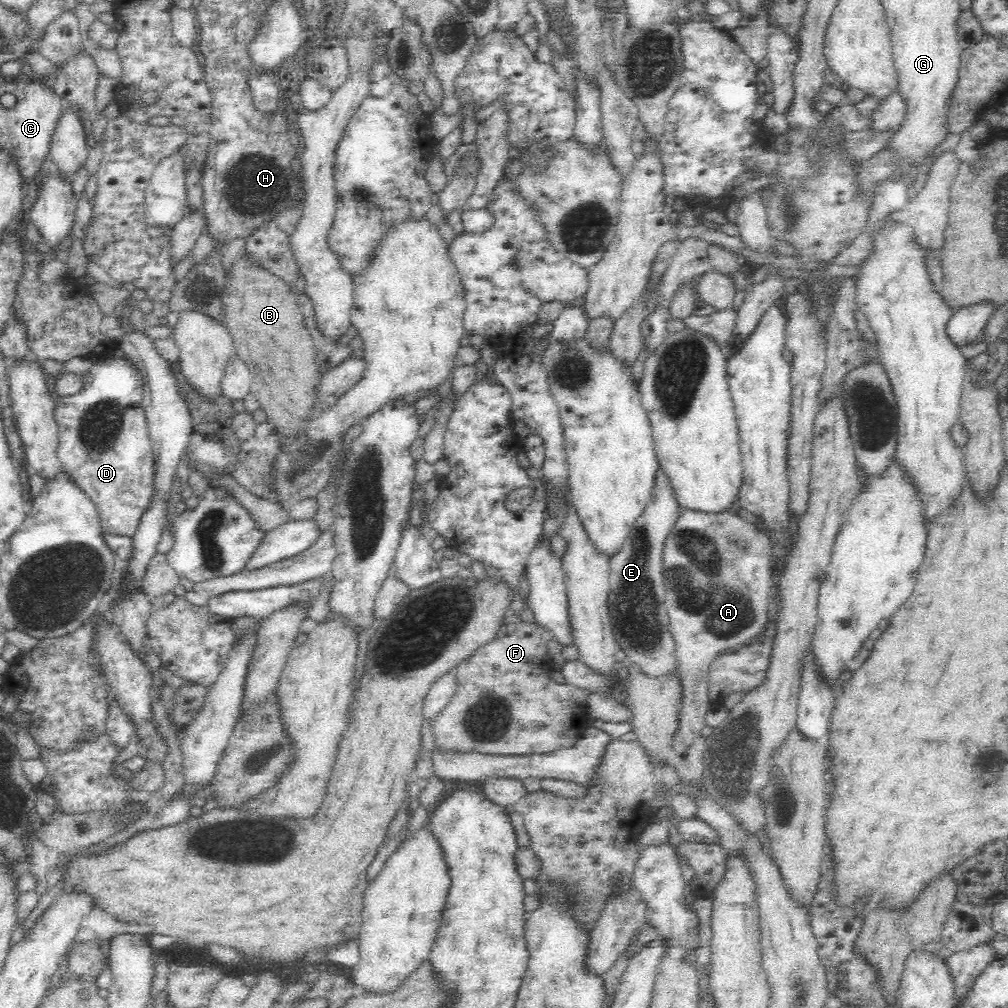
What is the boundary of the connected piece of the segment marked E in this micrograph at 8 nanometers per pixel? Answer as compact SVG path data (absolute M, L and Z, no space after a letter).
M661 467L656 472L654 490L651 491L651 498L644 507L642 514L638 515L634 525L630 527L628 536L624 542L618 545L618 552L609 556L609 588L607 613L613 628L613 635L620 648L627 654L626 663L636 665L650 675L670 674L677 670L677 660L674 656L675 642L669 631L668 613L666 608L666 590L663 584L663 555L665 543L670 532L678 521L685 508L674 496L666 473Z

